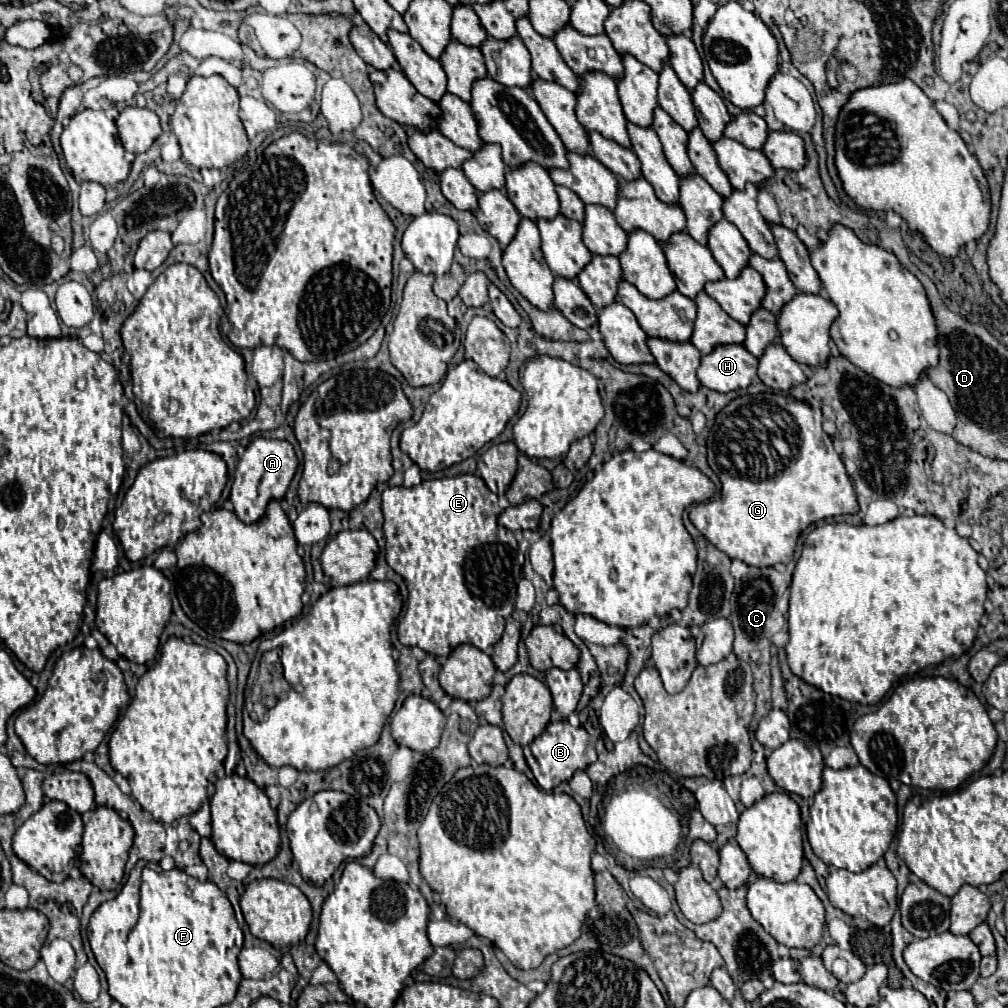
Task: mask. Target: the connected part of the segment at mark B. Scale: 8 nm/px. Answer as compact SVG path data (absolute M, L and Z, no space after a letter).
M558 720L550 722L546 730L532 742L532 754L536 762L540 764L542 774L550 776L556 782L566 782L572 778L576 770L584 770L598 759L598 754L594 747L590 745L590 736L584 728L574 728L568 720Z

